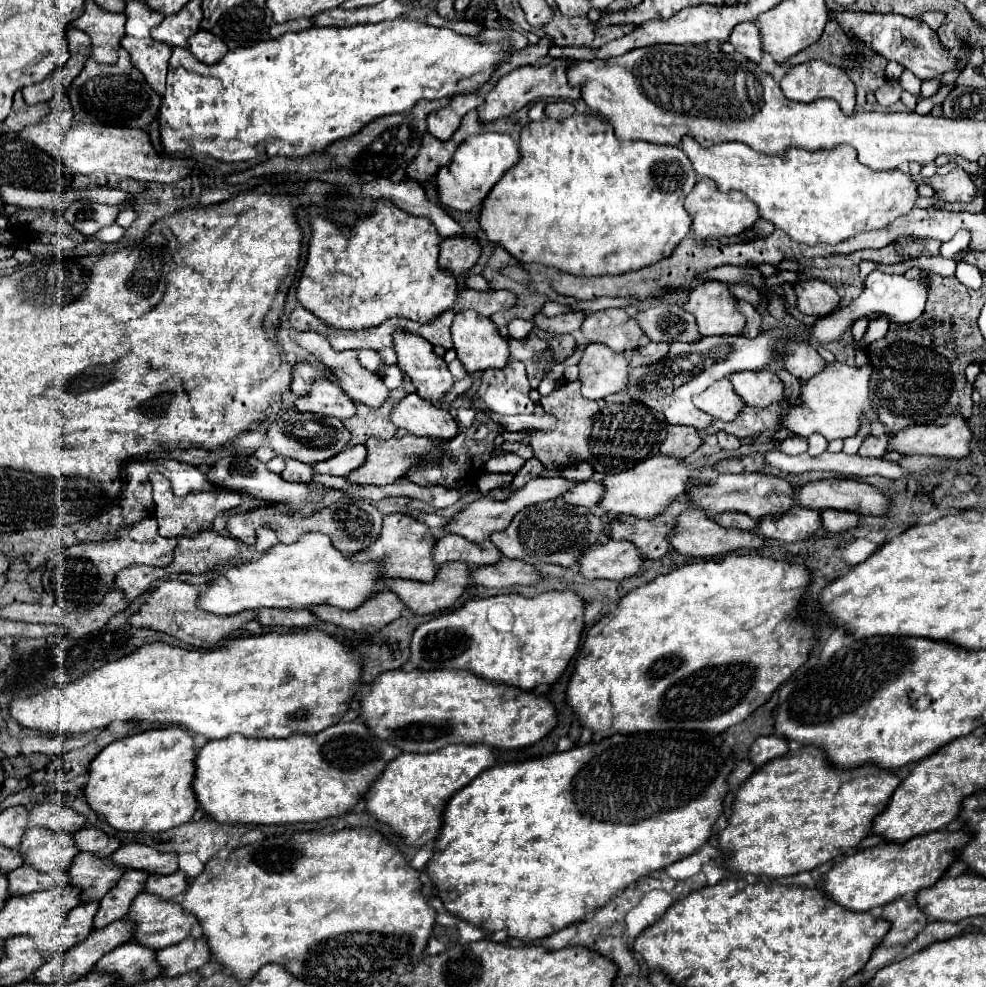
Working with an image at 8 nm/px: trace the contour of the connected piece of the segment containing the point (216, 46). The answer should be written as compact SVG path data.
M201 29L197 35L189 39L189 49L199 61L209 63L209 65L217 63L227 53L227 45L217 35L205 29Z

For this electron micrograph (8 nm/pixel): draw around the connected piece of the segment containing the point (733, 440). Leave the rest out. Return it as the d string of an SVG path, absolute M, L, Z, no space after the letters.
M719 431L717 433L717 439L719 439L719 447L725 449L725 451L733 451L733 449L739 449L741 441L735 437L735 435L729 435L725 431Z

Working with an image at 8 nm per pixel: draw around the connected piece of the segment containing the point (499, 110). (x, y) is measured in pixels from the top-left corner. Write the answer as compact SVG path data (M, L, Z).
M553 59L549 65L541 65L541 67L535 67L535 65L525 65L525 67L519 67L511 73L507 73L505 77L501 77L497 81L497 85L485 95L485 103L481 105L479 109L479 117L481 121L495 121L499 117L505 117L513 111L519 111L521 107L525 107L527 103L531 101L537 101L537 99L543 99L543 97L565 97L565 99L577 99L577 93L579 89L575 87L569 87L567 85L567 61L565 59Z

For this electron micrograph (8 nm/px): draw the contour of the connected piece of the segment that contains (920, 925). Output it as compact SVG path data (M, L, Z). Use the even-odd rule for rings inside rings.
M903 897L887 903L881 911L881 919L889 921L891 929L885 935L885 939L879 943L879 947L907 945L927 925L927 917L919 911L915 899L911 897Z

